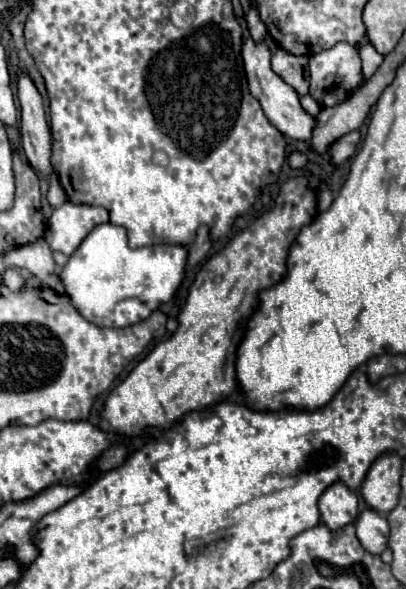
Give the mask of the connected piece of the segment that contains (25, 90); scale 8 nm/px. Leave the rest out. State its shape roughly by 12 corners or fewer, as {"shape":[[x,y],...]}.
{"shape":[[28,75],[18,79],[26,159],[50,177],[52,137],[42,97]]}

